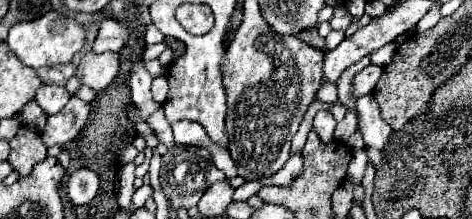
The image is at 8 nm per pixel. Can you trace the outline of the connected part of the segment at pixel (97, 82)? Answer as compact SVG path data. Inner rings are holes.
M89 52L83 56L75 76L81 80L81 84L91 86L93 90L101 92L113 82L117 72L119 72L119 54L117 52L103 52L103 54Z

